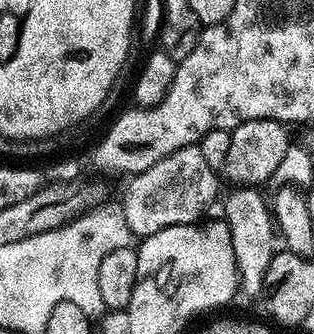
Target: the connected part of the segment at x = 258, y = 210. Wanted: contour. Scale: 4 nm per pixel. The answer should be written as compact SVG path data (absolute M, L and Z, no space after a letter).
M237 186L233 193L225 200L225 213L223 219L231 230L231 246L235 246L235 266L237 267L237 286L240 299L253 300L261 296L261 288L265 285L267 266L271 266L271 258L279 248L279 236L275 231L273 213L270 205L260 196L258 189L253 186Z

